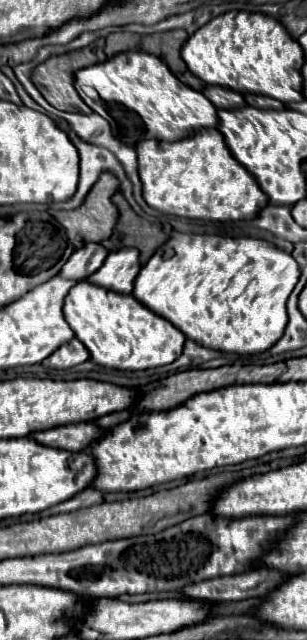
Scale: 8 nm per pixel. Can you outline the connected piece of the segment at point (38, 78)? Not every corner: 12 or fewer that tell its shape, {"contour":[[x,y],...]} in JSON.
{"contour":[[101,43],[33,69],[41,95],[61,111],[93,113],[75,71],[105,61]]}

